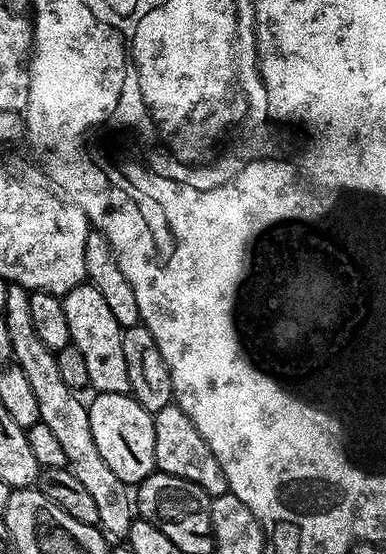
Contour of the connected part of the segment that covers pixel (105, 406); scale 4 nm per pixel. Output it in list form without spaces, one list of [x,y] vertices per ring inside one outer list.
[[[96,393],[87,404],[90,417],[90,433],[94,433],[94,445],[102,453],[102,461],[110,465],[110,470],[123,483],[138,485],[147,475],[156,470],[154,461],[154,421],[153,412],[142,409],[131,394]]]

